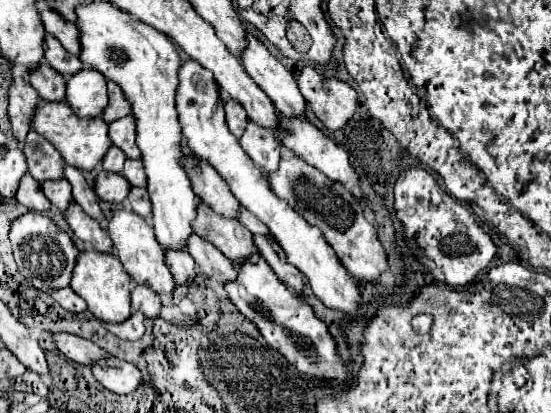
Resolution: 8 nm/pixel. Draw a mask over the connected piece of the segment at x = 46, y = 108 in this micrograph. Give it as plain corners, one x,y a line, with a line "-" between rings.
42,103
32,117
32,125
62,153
68,165
82,171
92,171
96,165
100,165
104,151
108,151
108,147
112,145
104,119
80,119
66,103

